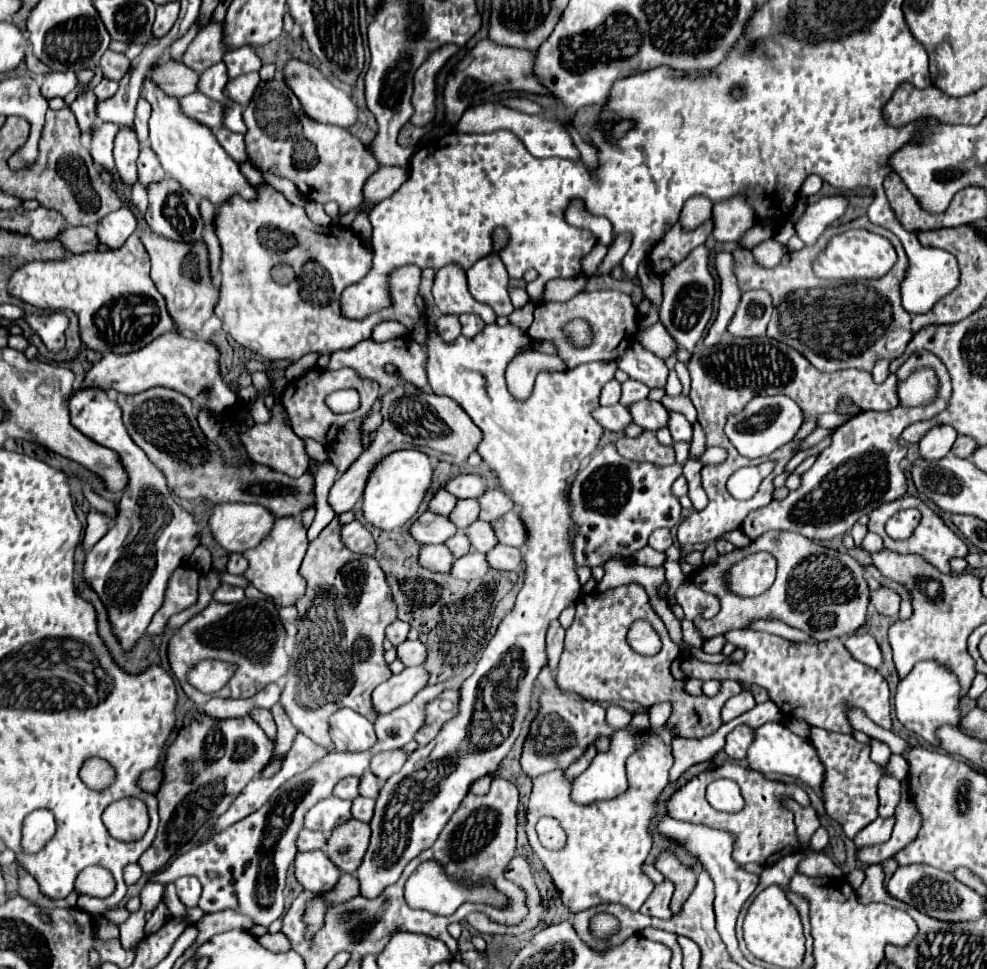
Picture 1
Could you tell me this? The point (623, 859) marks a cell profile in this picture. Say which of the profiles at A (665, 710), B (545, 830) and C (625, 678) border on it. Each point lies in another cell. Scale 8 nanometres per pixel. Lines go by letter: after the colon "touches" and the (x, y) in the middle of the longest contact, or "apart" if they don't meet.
A: touches (659, 726)
B: touches (559, 824)
C: touches (674, 727)

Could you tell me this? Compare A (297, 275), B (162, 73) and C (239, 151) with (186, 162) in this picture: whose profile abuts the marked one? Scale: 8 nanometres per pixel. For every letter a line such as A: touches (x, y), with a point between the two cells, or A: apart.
A: touches (241, 196)
B: touches (162, 88)
C: touches (225, 149)

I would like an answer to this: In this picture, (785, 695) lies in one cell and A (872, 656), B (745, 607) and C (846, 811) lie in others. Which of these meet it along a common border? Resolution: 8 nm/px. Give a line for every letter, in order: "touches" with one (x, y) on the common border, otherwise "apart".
A: touches (855, 658)
B: touches (736, 629)
C: touches (831, 730)

